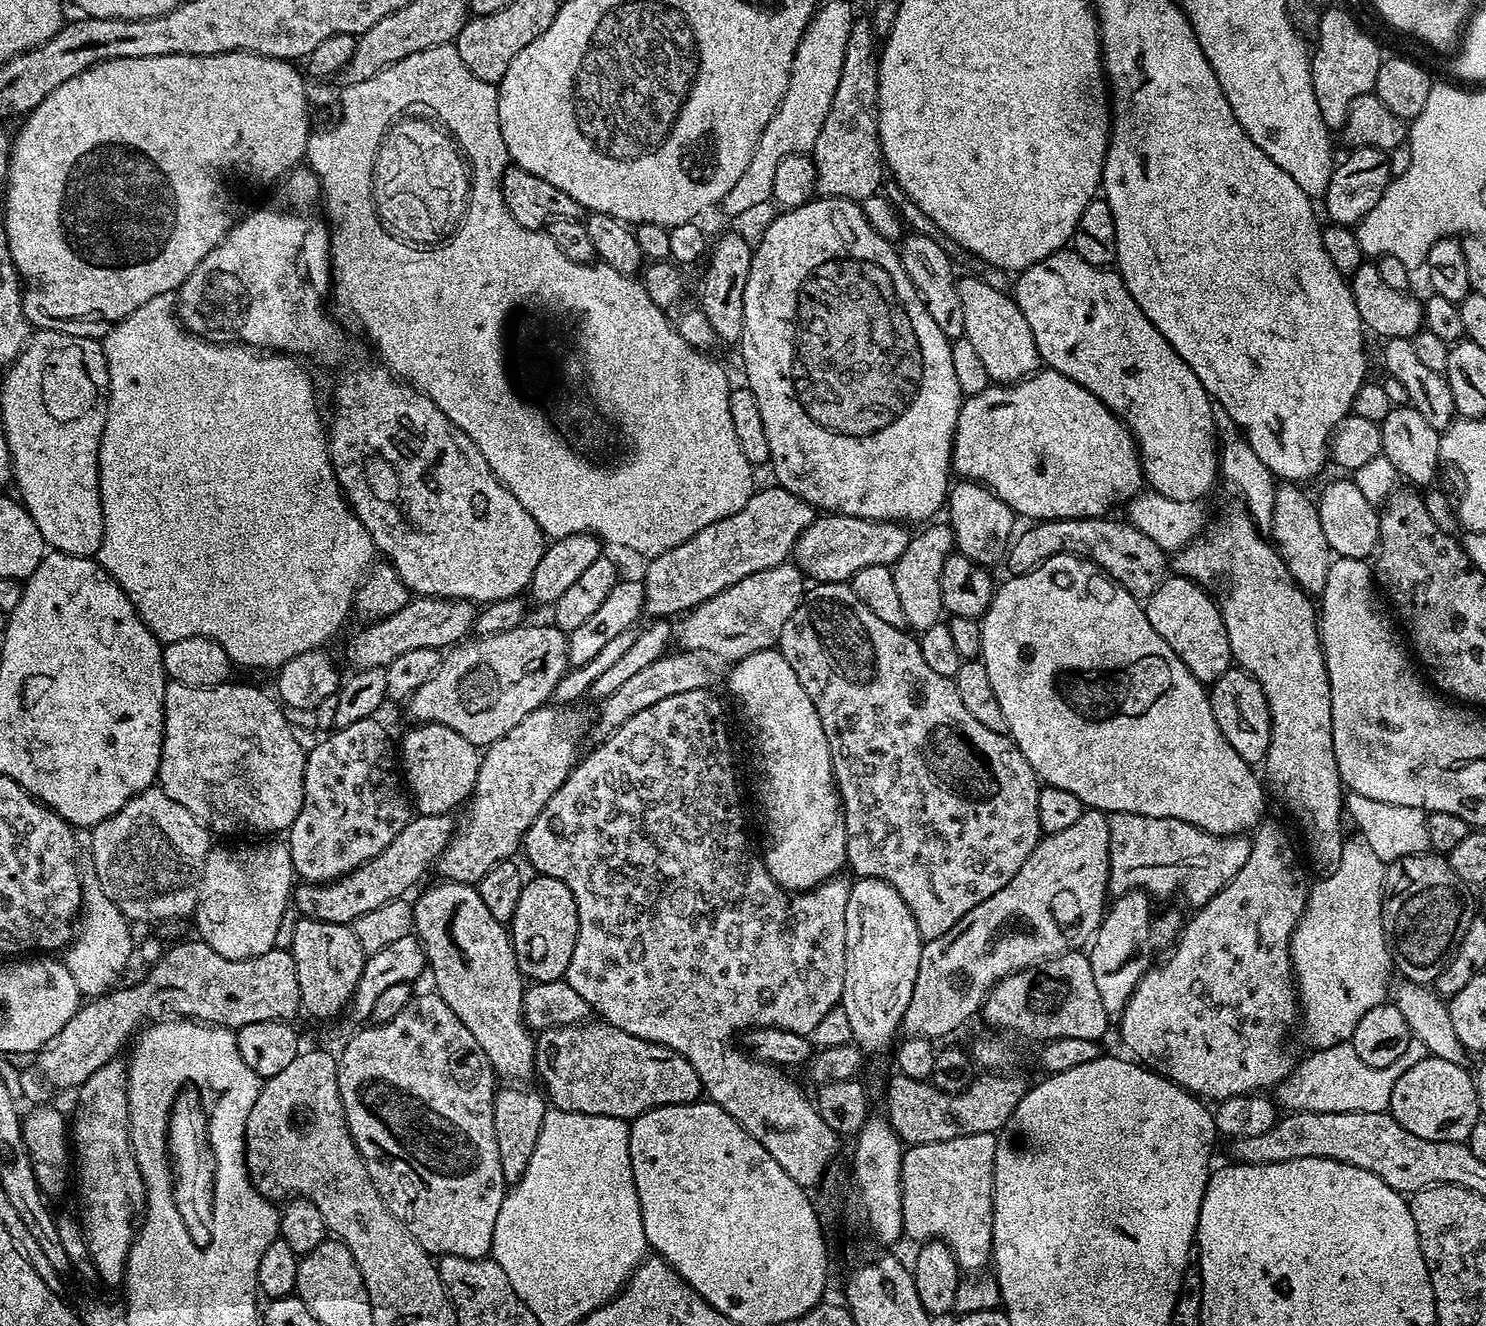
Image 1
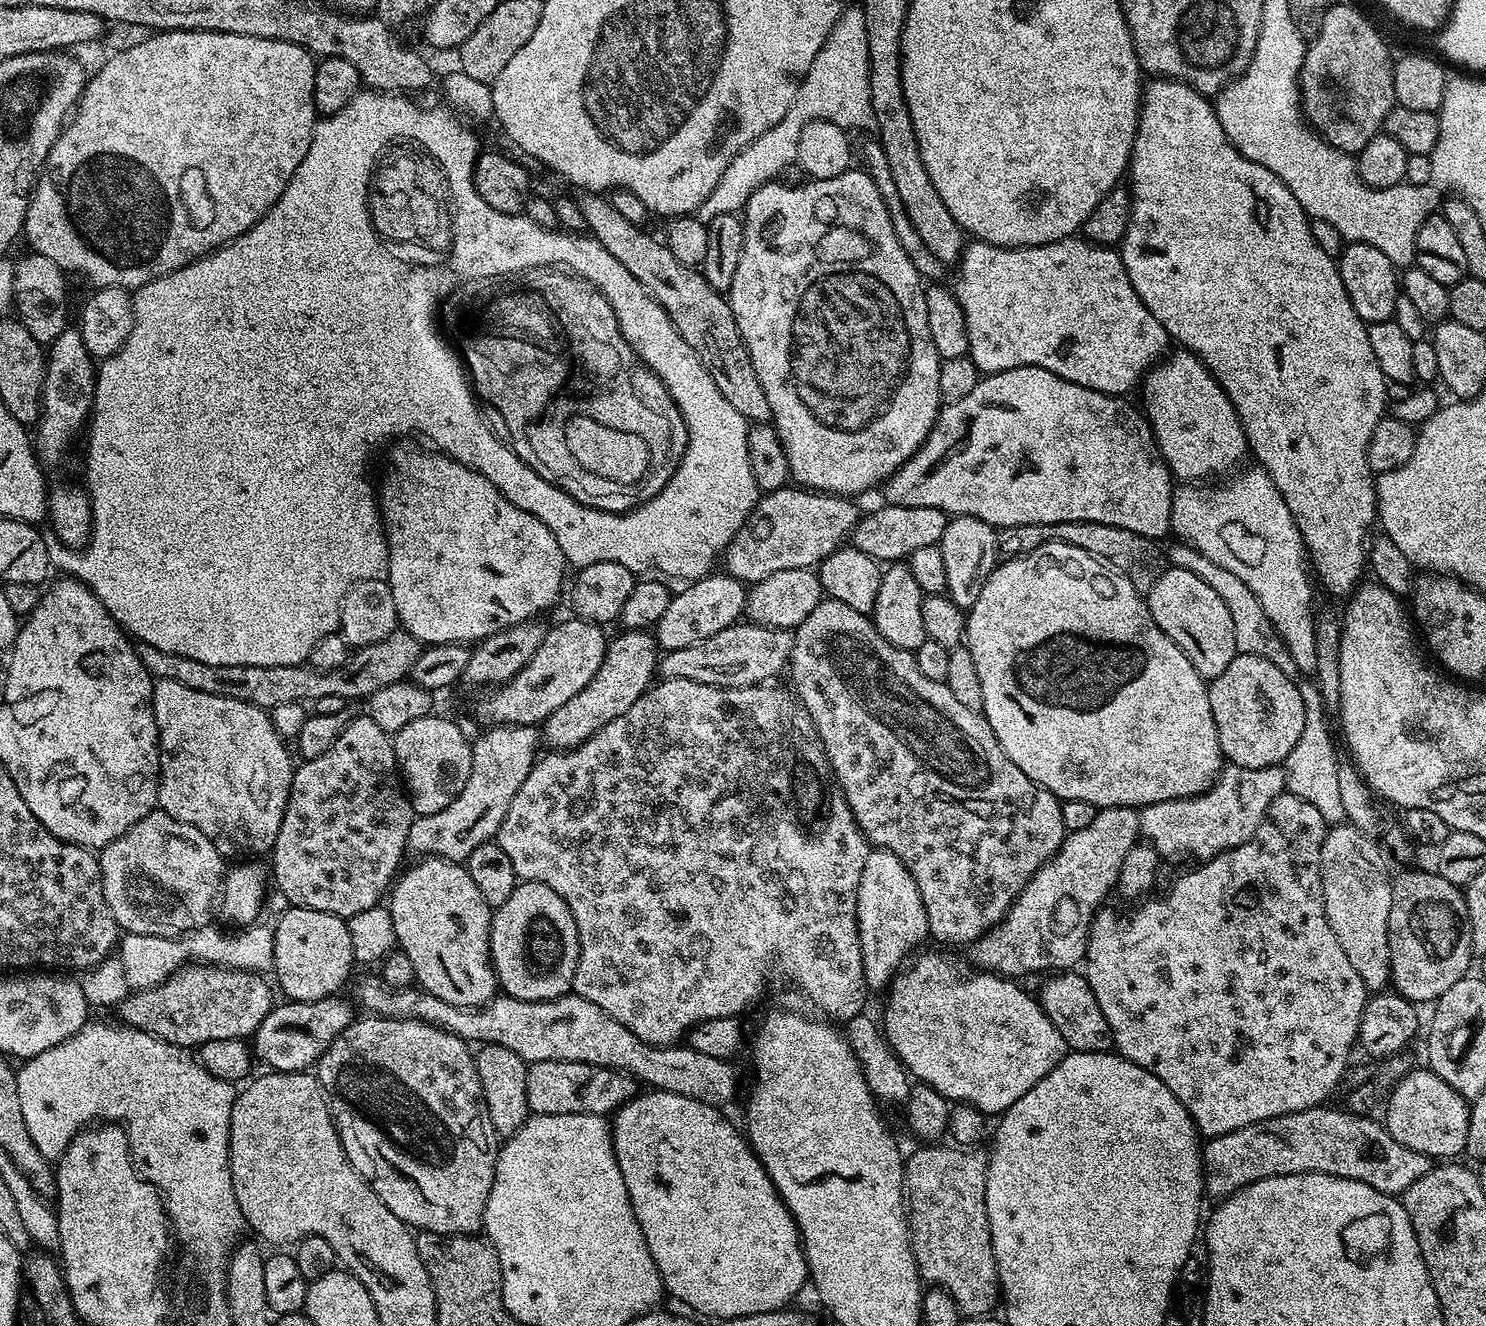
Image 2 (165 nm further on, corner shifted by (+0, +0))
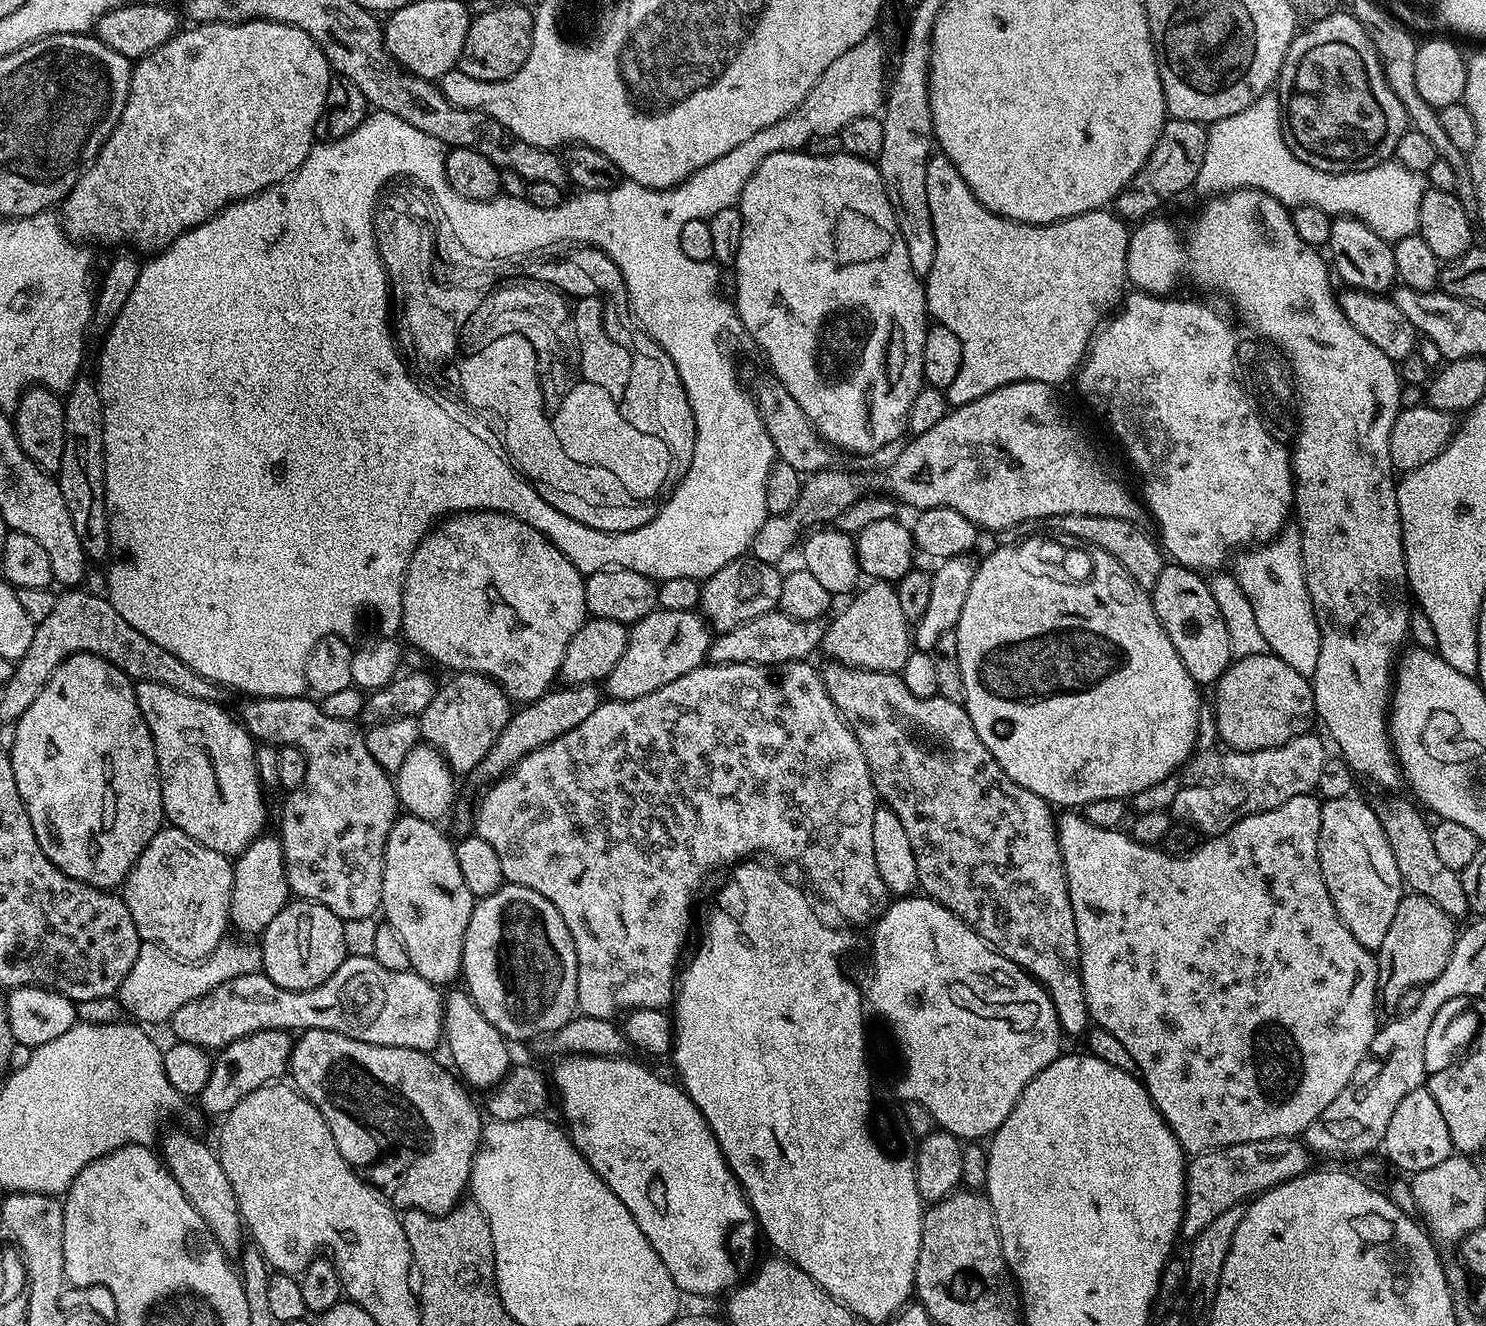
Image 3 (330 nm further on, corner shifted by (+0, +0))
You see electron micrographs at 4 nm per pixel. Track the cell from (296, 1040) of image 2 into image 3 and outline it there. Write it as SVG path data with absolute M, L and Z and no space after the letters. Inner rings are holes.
M262 1030L230 1042L213 1059L209 1081L201 1090L198 1103L212 1116L227 1116L238 1102L242 1102L242 1098L246 1098L246 1094L258 1090L263 1084L279 1081L283 1077L280 1075L289 1071L293 1043L289 1033L278 1030Z

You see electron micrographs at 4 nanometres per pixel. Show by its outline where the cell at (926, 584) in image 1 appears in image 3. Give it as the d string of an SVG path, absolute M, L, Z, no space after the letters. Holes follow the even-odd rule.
M891 583L866 584L847 601L849 604L833 618L832 624L830 620L825 627L822 652L837 664L899 674L902 666L906 666L908 653L914 648L914 640L910 635L910 621L902 614L898 594Z

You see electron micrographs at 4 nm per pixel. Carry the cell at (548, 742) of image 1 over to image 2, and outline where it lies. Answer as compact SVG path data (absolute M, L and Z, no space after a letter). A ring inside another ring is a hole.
M624 630L621 636L612 636L598 674L566 706L558 706L542 725L542 740L552 750L576 748L602 730L614 718L626 714L638 698L654 683L658 672L658 645L655 635L648 630Z

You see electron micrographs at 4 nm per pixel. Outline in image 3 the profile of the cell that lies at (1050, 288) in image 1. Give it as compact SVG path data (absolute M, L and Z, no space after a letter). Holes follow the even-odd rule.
M932 154L928 157L926 166L926 202L930 202L930 214L934 222L934 266L930 266L930 274L926 278L926 299L928 310L933 321L946 330L950 330L958 337L958 342L962 342L962 366L958 378L950 382L946 389L948 403L952 406L959 406L966 402L974 402L990 390L998 390L1007 384L1013 384L1019 380L1033 380L1053 386L1061 386L1075 377L1079 367L1084 363L1093 336L1096 335L1102 321L1123 301L1126 295L1126 285L1128 284L1128 271L1126 270L1126 254L1128 253L1128 238L1130 228L1115 211L1101 210L1098 212L1087 212L1078 214L1074 218L1059 220L1053 224L1023 224L1017 220L1007 220L1004 216L994 214L974 198L970 186L958 174L958 170L943 154Z

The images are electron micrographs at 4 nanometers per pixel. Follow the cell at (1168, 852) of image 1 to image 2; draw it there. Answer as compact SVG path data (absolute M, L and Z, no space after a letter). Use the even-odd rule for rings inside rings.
M1228 764L1217 776L1215 784L1204 792L1199 792L1196 796L1144 805L1139 809L1140 834L1147 843L1160 851L1161 857L1190 854L1193 861L1196 862L1211 860L1212 857L1222 854L1227 848L1237 848L1242 846L1242 842L1250 840L1258 830L1258 826L1264 823L1270 802L1274 802L1274 798L1281 796L1285 790L1285 769L1283 767L1250 770Z

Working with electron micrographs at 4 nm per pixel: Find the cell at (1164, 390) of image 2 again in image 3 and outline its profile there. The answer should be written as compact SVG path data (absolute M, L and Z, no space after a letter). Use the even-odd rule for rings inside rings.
M1132 290L1125 295L1122 303L1101 323L1097 333L1092 338L1091 345L1088 350L1087 356L1084 357L1084 363L1080 365L1075 377L1074 384L1080 387L1080 392L1097 408L1098 411L1104 415L1104 420L1108 423L1110 431L1116 435L1118 443L1124 447L1124 452L1128 455L1130 463L1136 467L1136 472L1141 476L1140 480L1140 492L1142 497L1143 507L1150 515L1156 519L1156 524L1160 527L1160 536L1158 535L1159 543L1162 545L1163 551L1167 553L1169 557L1175 563L1182 565L1184 568L1190 568L1193 572L1199 572L1201 574L1212 574L1217 570L1223 569L1224 563L1229 560L1233 554L1239 553L1241 550L1247 549L1249 546L1255 546L1258 544L1266 544L1269 540L1276 537L1281 530L1284 529L1285 524L1289 523L1290 517L1294 512L1294 501L1296 498L1296 481L1292 475L1292 457L1287 447L1283 448L1278 441L1272 437L1273 433L1270 428L1260 428L1260 424L1256 424L1256 416L1252 416L1252 408L1248 408L1248 404L1244 404L1244 396L1240 396L1241 388L1236 388L1236 380L1232 380L1232 336L1236 333L1237 329L1234 324L1231 324L1222 313L1216 308L1211 308L1208 304L1203 304L1200 300L1172 300L1176 298L1169 298L1168 296L1151 296L1149 292L1142 292L1139 290Z

